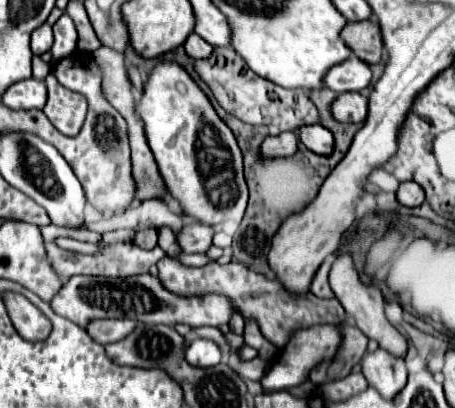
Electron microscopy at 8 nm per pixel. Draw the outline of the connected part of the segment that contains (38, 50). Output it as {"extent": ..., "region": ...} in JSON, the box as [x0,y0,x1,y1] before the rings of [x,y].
{"extent":[32,24,52,56],"region":[[[42,24],[32,32],[32,52],[36,56],[42,56],[52,46],[52,28],[50,24]]]}

